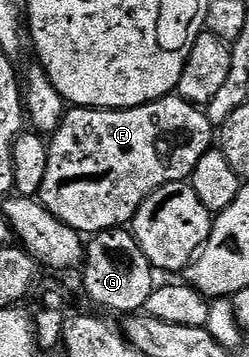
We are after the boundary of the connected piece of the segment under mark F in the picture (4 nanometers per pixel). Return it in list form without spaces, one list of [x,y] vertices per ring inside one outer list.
[[[168,95],[150,101],[148,105],[138,105],[132,109],[81,109],[71,107],[63,114],[63,121],[60,122],[59,128],[50,134],[49,144],[47,146],[47,162],[45,163],[45,175],[41,179],[41,187],[37,194],[39,204],[44,205],[53,216],[61,223],[73,227],[80,235],[94,235],[104,232],[107,229],[117,229],[120,227],[130,226],[131,220],[135,218],[135,212],[139,210],[139,205],[157,187],[165,183],[174,181],[187,181],[191,172],[197,167],[197,159],[205,155],[208,149],[213,145],[213,126],[211,120],[207,118],[206,112],[198,105],[191,105],[187,100],[178,95]]]

